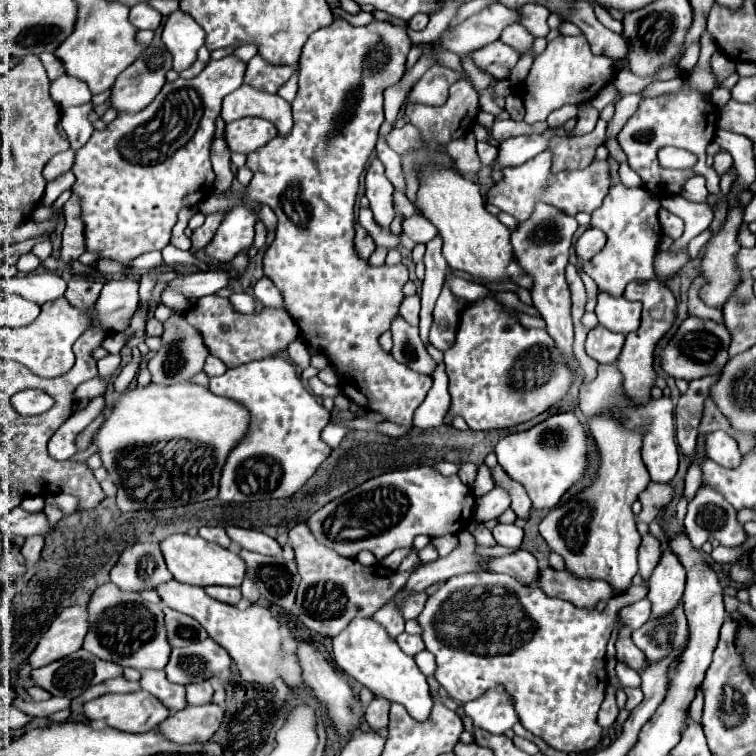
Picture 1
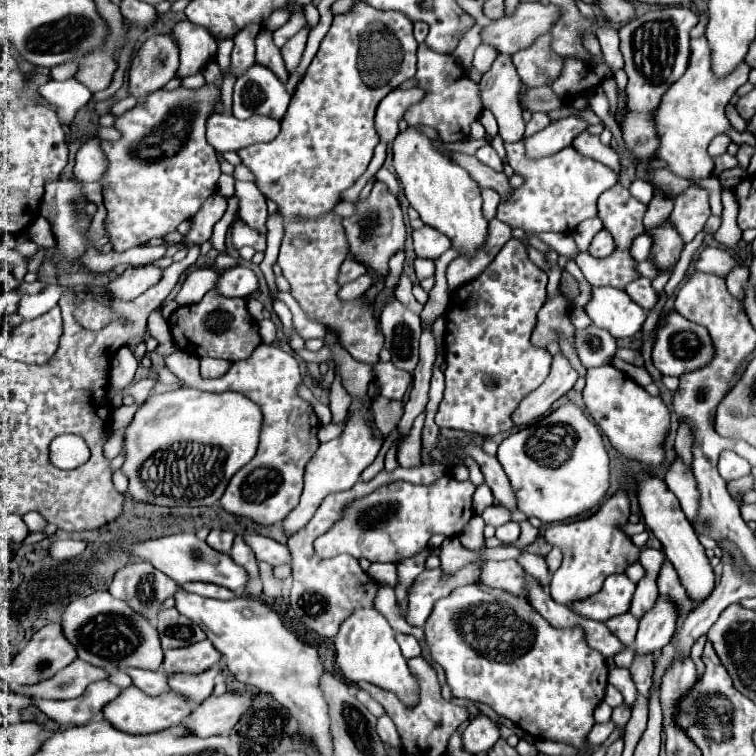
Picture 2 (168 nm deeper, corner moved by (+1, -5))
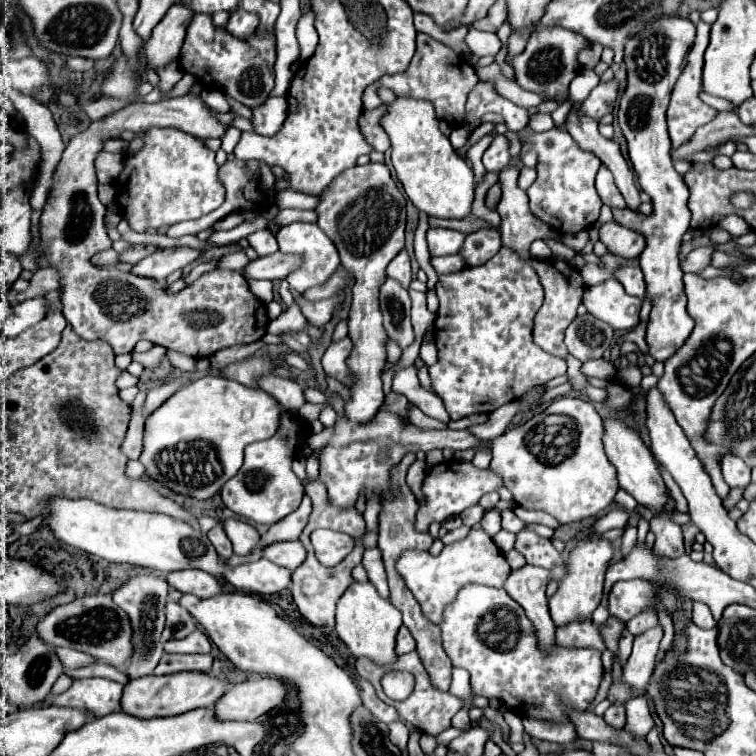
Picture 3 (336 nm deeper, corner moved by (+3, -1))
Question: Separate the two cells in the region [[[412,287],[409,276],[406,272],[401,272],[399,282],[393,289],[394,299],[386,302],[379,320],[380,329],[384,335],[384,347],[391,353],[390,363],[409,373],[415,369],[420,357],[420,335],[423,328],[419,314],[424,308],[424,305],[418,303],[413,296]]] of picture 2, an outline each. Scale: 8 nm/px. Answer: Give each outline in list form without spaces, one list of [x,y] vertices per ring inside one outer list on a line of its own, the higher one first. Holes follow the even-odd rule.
[[[401,272],[401,277],[399,277],[399,282],[393,289],[394,298],[402,303],[406,304],[406,307],[410,307],[411,311],[420,314],[424,308],[423,304],[418,303],[417,299],[413,296],[412,282],[406,272]]]
[[[396,298],[387,301],[380,314],[379,325],[384,347],[391,353],[390,363],[412,373],[420,357],[420,315]]]

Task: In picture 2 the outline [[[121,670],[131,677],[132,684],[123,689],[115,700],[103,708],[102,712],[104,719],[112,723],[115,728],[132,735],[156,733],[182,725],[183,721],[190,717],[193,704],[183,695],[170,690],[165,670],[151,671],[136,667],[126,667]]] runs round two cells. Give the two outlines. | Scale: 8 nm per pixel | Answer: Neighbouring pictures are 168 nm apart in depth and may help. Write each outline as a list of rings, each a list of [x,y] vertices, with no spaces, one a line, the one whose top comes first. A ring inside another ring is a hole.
[[[126,667],[121,670],[131,677],[132,685],[139,687],[147,695],[157,696],[163,692],[170,691],[165,670],[151,671],[136,667]]]
[[[131,684],[130,687],[123,689],[115,700],[103,708],[102,714],[103,717],[105,717],[104,719],[112,723],[115,728],[120,731],[125,731],[125,733],[136,735],[156,733],[157,731],[168,729],[169,727],[182,725],[183,721],[186,721],[187,717],[190,717],[193,708],[193,704],[190,703],[186,697],[175,693],[173,690],[152,696],[147,695],[147,693],[141,691],[139,687],[135,687],[135,685]]]

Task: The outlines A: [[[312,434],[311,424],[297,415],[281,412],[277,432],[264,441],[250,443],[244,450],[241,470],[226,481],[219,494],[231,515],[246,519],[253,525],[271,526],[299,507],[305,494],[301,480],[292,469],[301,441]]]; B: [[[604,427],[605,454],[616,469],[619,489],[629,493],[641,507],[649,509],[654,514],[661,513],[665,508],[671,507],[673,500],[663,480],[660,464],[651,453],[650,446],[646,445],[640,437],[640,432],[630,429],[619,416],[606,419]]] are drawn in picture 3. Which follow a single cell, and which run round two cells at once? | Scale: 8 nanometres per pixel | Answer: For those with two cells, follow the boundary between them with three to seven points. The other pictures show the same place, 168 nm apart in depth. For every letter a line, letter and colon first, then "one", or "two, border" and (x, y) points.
A: one
B: one

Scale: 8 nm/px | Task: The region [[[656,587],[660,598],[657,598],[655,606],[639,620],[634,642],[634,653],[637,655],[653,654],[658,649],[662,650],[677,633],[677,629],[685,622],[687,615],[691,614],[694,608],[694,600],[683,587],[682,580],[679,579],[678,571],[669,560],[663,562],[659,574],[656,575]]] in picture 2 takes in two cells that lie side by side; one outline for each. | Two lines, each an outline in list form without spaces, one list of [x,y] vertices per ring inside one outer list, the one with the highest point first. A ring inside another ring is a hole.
[[[669,560],[663,562],[659,574],[656,575],[656,587],[659,596],[668,598],[676,606],[676,628],[680,628],[687,615],[691,614],[692,608],[694,608],[694,600],[683,587],[678,571],[675,570]]]
[[[657,598],[655,606],[639,620],[634,653],[647,655],[662,650],[676,633],[676,606],[668,598]]]

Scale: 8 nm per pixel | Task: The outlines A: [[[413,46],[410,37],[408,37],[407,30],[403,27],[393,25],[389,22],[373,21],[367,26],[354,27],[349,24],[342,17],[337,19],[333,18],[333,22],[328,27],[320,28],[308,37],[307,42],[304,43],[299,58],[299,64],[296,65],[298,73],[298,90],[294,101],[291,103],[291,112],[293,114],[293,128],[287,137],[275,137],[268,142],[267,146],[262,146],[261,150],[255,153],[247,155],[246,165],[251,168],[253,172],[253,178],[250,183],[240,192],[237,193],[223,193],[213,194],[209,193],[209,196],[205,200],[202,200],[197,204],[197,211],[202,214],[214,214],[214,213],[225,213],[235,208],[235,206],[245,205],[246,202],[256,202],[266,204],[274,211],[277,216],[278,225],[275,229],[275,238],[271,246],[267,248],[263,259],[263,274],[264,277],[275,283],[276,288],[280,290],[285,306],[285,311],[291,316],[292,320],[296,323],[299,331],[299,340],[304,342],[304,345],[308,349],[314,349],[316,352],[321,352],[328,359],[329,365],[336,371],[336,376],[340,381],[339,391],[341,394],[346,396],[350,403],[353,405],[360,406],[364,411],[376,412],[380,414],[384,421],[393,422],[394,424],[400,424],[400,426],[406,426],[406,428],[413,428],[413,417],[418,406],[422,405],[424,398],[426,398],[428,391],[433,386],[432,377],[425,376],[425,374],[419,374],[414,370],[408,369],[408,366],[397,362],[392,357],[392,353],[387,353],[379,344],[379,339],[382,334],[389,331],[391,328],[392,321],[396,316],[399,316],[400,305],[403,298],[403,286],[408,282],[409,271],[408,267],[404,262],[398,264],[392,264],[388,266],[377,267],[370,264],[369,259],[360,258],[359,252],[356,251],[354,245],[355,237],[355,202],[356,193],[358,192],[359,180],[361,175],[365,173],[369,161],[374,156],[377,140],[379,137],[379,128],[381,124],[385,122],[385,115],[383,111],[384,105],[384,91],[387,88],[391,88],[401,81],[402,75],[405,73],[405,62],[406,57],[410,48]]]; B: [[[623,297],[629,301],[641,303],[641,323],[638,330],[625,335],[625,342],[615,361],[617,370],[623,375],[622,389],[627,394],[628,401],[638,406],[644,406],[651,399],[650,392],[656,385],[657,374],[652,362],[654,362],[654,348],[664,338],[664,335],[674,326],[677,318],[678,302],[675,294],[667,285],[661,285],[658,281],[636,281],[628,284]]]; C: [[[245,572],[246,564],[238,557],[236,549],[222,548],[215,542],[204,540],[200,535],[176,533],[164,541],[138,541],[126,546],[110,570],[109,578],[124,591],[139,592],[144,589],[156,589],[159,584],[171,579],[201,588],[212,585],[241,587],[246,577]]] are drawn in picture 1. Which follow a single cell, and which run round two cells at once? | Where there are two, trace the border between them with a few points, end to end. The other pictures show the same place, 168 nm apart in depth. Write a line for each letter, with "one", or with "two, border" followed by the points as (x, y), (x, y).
A: one
B: one
C: two, border (161, 541), (162, 555), (166, 567), (173, 578)

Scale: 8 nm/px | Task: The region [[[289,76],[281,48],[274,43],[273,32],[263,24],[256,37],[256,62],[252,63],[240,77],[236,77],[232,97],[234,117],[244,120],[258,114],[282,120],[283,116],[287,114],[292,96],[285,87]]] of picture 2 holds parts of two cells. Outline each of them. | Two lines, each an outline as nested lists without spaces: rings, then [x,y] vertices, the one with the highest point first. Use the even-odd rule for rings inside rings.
[[[263,24],[256,37],[256,62],[270,68],[283,82],[288,81],[288,74],[281,48],[274,43],[273,32]]]
[[[254,62],[236,78],[232,97],[234,117],[244,120],[258,114],[282,120],[287,114],[292,94],[287,92],[286,82],[270,68]]]

